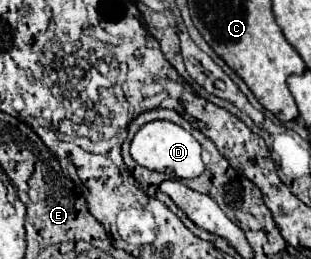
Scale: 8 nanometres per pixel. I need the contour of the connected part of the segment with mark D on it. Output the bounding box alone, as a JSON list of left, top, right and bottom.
[131,121,205,179]

